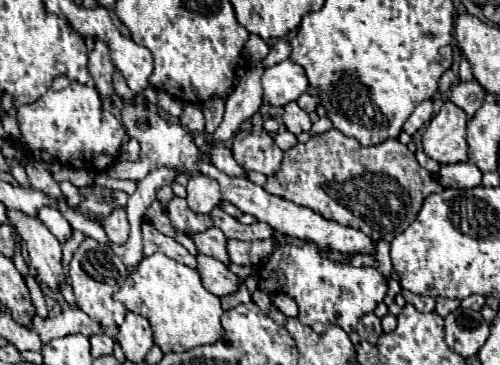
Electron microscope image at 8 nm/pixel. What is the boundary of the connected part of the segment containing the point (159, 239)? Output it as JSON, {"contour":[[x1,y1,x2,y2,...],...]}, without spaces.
{"contour":[[143,221,141,225,143,225,143,253,145,255,153,255,153,253,159,251,159,253,165,253,167,257,195,269,195,257,181,243,177,243,175,239,159,233,151,223]]}

